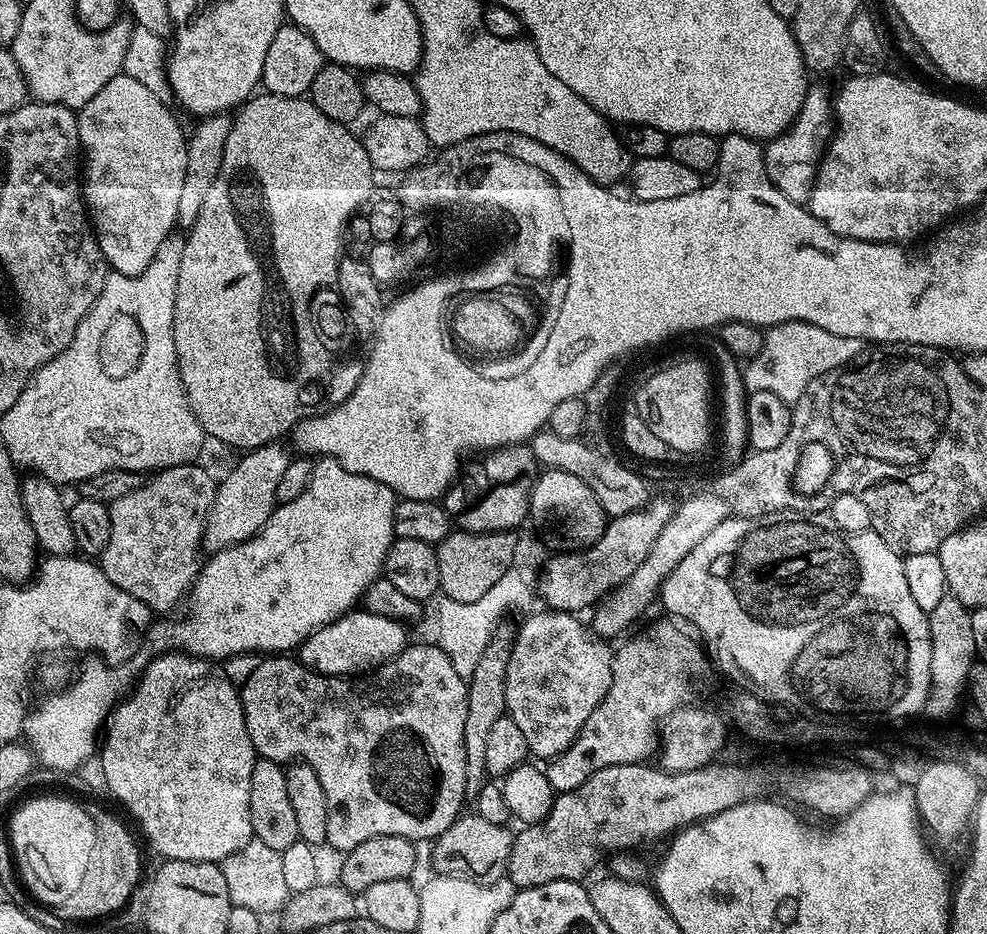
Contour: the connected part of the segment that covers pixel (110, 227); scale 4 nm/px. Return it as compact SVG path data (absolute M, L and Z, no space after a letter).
M123 74L110 78L86 106L79 109L76 121L82 153L82 195L88 219L95 231L109 269L118 274L137 276L146 270L166 237L177 227L178 197L186 174L186 132L180 129L161 97L155 96L138 78Z

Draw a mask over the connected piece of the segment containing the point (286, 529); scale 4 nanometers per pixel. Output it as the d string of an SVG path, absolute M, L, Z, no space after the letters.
M317 459L306 490L302 490L294 502L275 508L257 536L211 553L203 561L187 601L188 624L176 624L168 629L153 623L146 635L149 653L167 652L175 645L190 656L224 662L229 656L244 653L288 654L299 649L307 636L353 611L363 601L365 590L381 579L384 559L396 536L394 506L397 499L396 493L382 486L382 482L354 474L336 460Z

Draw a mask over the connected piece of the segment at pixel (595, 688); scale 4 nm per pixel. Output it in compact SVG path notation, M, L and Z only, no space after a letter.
M543 610L544 612L536 612L533 616L528 616L524 620L524 625L516 632L516 641L511 641L510 651L508 653L508 669L506 670L505 679L505 694L507 708L507 715L514 718L522 729L522 734L526 738L526 746L529 753L533 757L541 756L544 762L551 761L553 758L560 755L561 752L566 751L569 746L576 740L577 734L582 730L582 726L586 722L586 718L590 718L590 714L602 702L602 698L606 698L606 690L610 690L612 682L612 661L614 657L614 648L607 639L596 635L595 631L587 623L580 621L579 615L571 612L557 612L555 610Z

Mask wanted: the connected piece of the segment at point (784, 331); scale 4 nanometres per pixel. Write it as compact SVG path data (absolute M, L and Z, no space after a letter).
M801 320L773 324L764 332L762 350L758 350L754 359L743 365L744 387L748 392L770 390L770 394L778 394L782 402L791 406L798 398L802 398L806 386L810 386L814 378L849 364L865 348L865 341L842 338L842 334L830 334L830 330L822 330L822 326L814 326Z

